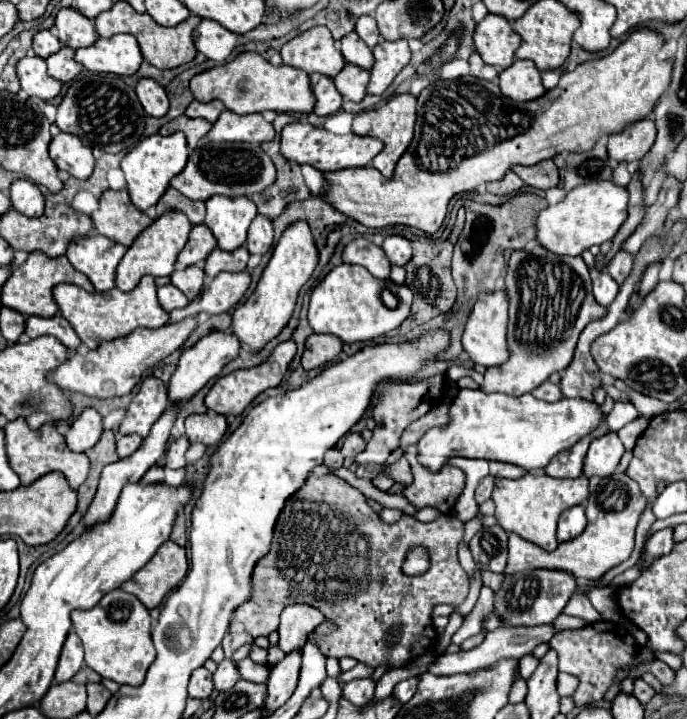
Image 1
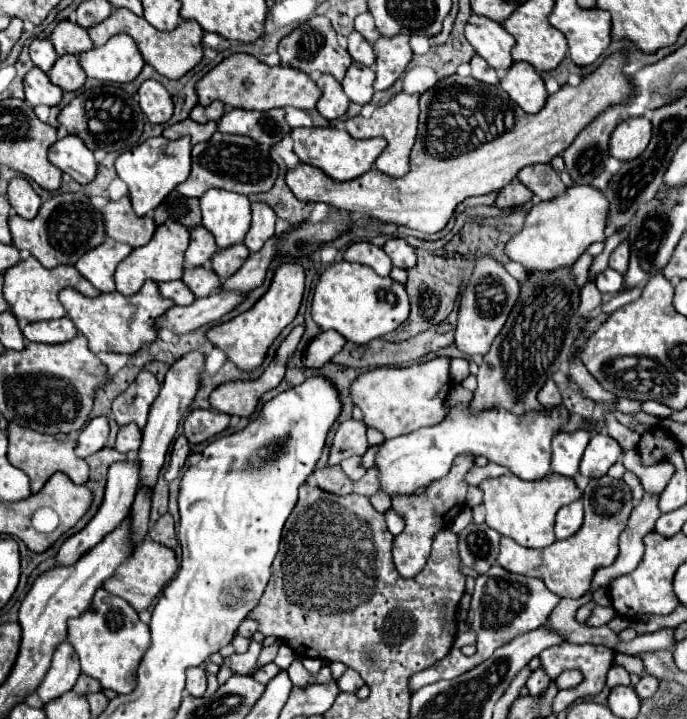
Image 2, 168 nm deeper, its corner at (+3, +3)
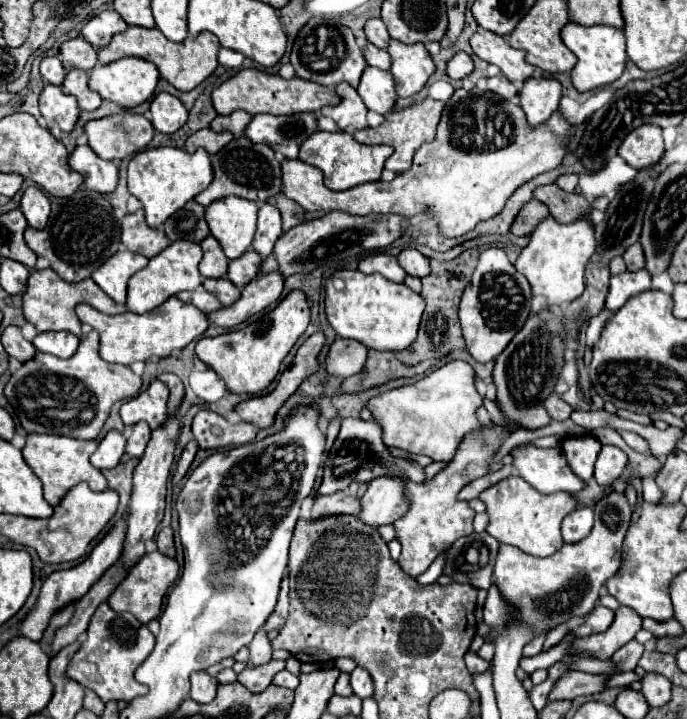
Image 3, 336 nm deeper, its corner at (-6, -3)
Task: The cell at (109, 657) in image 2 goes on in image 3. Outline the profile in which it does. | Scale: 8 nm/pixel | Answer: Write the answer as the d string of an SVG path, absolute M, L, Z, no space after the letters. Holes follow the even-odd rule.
M102 602L96 608L86 634L88 638L82 642L80 650L70 660L68 676L82 686L94 690L104 702L130 702L132 698L144 696L148 688L134 680L134 672L154 650L154 634L146 628L146 624L138 622L130 612L114 612L106 602Z

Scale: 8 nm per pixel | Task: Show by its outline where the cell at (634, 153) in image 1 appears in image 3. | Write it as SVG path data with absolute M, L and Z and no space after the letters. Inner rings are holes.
M644 124L632 130L620 144L618 154L636 170L656 164L664 154L662 128L656 128L654 124Z

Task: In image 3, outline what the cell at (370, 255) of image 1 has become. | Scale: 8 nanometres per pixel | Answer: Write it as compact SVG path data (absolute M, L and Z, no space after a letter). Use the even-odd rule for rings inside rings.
M370 254L366 256L364 260L360 260L358 264L358 270L364 272L364 274L382 274L384 278L392 280L392 282L404 282L406 278L406 272L400 268L398 260L394 256L388 256L388 254Z

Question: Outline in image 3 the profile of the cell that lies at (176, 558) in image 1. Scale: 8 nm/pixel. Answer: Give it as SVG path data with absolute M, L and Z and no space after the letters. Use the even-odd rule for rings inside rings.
M150 552L150 554L144 554L136 564L134 568L130 570L130 574L124 578L124 582L120 582L120 586L116 586L116 590L110 594L108 598L108 604L112 606L112 610L116 612L130 612L134 614L140 622L148 622L152 618L158 618L160 614L160 608L162 608L162 598L166 596L168 588L176 582L180 574L180 566L174 558L168 558L160 552Z

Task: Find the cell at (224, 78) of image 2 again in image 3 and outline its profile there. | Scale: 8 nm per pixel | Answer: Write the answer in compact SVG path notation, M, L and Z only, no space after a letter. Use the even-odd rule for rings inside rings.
M256 68L240 70L236 76L222 82L212 92L212 102L218 114L230 114L234 110L244 110L248 114L296 114L296 112L318 112L322 106L336 106L340 98L328 86L308 82L304 78L284 80L278 74L266 74Z

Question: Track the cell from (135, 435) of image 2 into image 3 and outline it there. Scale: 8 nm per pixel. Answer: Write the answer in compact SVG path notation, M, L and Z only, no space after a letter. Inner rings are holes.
M138 422L134 426L134 432L132 436L128 438L128 444L126 444L126 452L132 456L132 458L140 458L146 450L146 444L150 440L150 428L146 426L146 422Z

